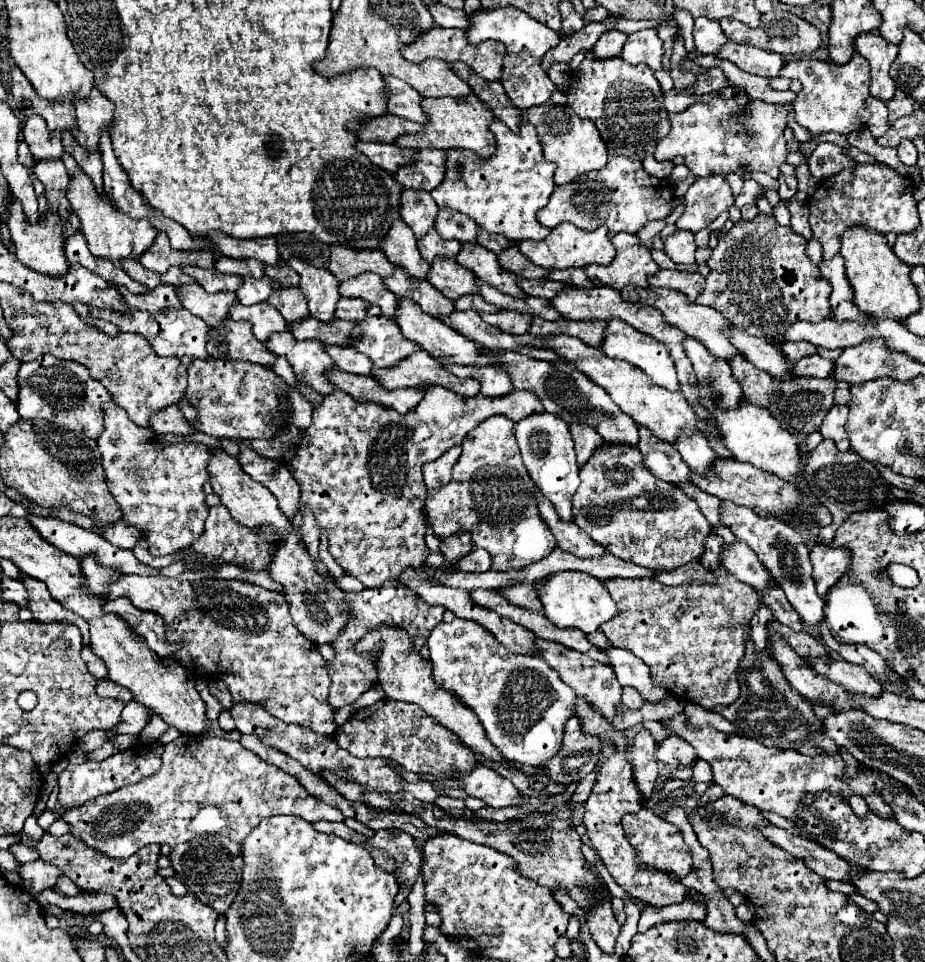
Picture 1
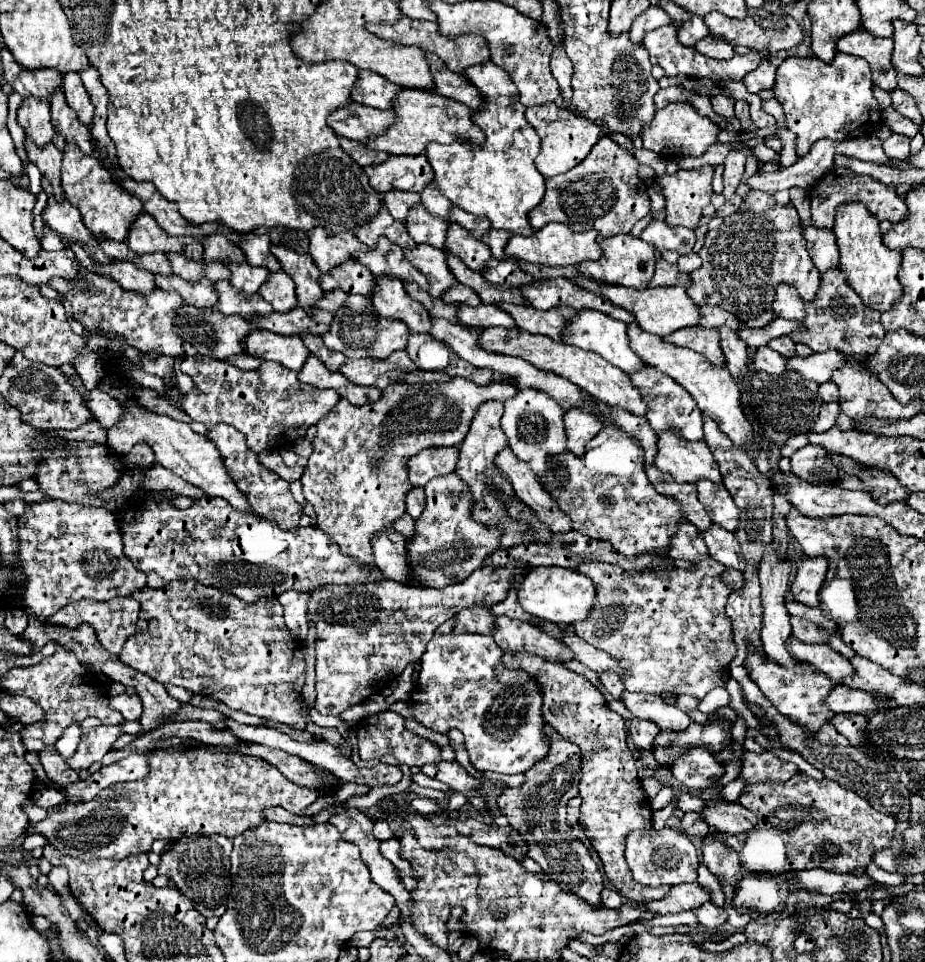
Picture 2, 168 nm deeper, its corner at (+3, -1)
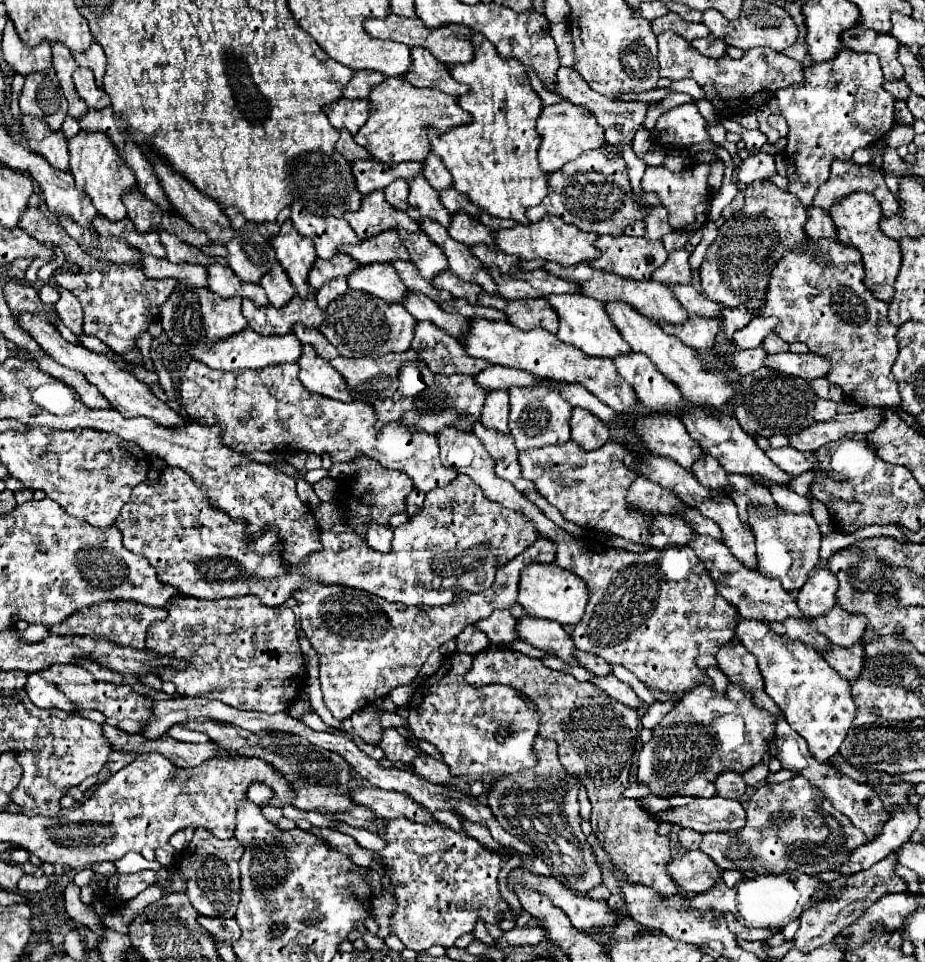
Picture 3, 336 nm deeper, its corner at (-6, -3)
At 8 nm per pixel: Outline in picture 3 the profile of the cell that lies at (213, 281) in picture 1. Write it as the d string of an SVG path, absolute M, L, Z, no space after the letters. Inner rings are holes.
M160 233L160 239L164 241L164 249L168 249L168 261L170 263L198 263L198 265L210 267L210 265L220 261L220 259L206 257L200 249L180 241L178 237L172 237L170 233Z

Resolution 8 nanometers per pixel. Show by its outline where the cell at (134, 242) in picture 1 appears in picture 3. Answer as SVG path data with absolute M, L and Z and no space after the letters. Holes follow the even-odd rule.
M80 131L72 139L68 139L70 149L70 173L74 175L74 183L82 189L94 203L96 211L108 221L120 221L126 217L126 209L122 203L122 195L136 189L136 177L130 169L120 165L120 157L116 157L116 149L104 133L88 133Z

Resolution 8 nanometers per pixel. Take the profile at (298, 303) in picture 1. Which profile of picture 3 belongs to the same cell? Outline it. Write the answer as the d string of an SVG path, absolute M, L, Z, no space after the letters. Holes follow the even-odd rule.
M276 265L270 273L266 273L264 281L260 281L260 285L264 287L270 303L278 309L286 307L292 301L292 297L296 297L296 289L290 283L290 277L282 269L282 265Z

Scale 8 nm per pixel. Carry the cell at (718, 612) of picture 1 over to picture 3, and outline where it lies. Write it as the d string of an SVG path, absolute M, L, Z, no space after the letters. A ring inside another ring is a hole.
M442 429L438 435L440 441L440 459L448 469L456 469L458 473L468 475L490 501L496 501L512 511L522 513L528 521L534 523L540 537L546 537L556 545L556 565L564 567L578 577L582 577L590 589L590 599L582 621L574 627L572 639L580 651L596 653L604 657L610 665L622 665L632 671L648 689L660 693L678 693L684 695L704 683L704 673L696 665L696 659L704 653L716 655L722 645L730 643L736 633L738 613L732 603L720 597L714 579L710 577L704 561L692 553L690 547L668 547L668 549L650 549L644 555L628 553L624 549L616 549L610 545L590 543L586 539L576 539L564 529L560 529L554 521L550 521L524 493L520 493L510 481L500 479L494 473L494 461L484 449L482 441L474 433L456 433L456 429Z

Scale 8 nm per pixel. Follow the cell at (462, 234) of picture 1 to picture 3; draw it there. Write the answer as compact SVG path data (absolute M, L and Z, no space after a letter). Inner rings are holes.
M428 155L424 159L424 163L428 165L428 169L424 171L424 177L428 179L428 183L432 185L434 191L442 193L444 189L450 189L452 187L452 175L448 173L448 169L444 169L444 165L440 165L440 159L438 157Z

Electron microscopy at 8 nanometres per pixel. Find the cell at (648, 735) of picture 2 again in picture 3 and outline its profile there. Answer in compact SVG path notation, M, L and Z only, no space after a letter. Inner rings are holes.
M664 701L664 703L654 703L654 705L650 705L648 707L648 711L642 715L642 727L644 729L654 729L662 719L664 719L664 715L670 711L674 707L674 703L672 701Z

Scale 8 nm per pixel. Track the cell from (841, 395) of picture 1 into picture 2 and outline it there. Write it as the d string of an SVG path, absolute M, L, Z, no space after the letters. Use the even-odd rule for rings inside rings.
M827 381L819 385L819 395L823 401L837 401L839 399L839 387L833 381Z

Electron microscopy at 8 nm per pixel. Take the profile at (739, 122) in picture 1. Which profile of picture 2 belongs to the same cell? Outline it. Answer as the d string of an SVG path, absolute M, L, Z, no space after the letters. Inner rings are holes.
M671 103L653 115L653 121L643 127L643 147L655 151L661 157L701 157L709 145L717 141L719 127L701 117L689 103Z

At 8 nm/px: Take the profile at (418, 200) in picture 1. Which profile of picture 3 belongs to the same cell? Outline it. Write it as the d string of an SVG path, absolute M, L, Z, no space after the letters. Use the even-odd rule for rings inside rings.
M394 181L392 185L388 185L388 191L386 193L386 199L392 207L400 209L400 211L408 211L408 183L406 181Z

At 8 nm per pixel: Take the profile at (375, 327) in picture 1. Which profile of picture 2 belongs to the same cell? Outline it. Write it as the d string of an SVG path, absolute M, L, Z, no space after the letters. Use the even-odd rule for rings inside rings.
M349 295L347 303L333 313L333 323L327 335L323 335L323 343L329 349L339 351L351 359L359 359L359 357L387 359L393 351L407 347L407 335L409 331L405 323L375 315L375 307L371 305L371 299L363 299L363 295Z

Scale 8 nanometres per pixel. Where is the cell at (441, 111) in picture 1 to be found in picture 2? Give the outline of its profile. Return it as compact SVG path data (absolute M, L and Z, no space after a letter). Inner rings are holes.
M403 87L395 97L393 113L395 113L395 125L389 127L383 135L367 139L365 141L367 149L385 151L389 155L421 155L427 143L431 141L437 141L437 143L453 143L453 141L483 143L485 141L483 131L471 121L471 111L463 103L441 97L437 93Z

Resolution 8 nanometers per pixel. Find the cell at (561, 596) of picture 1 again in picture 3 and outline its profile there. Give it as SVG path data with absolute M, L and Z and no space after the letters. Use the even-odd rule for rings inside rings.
M556 563L530 565L522 571L520 577L518 603L526 609L530 617L552 619L558 621L560 625L576 625L582 619L588 603L588 585L572 571L560 569Z

